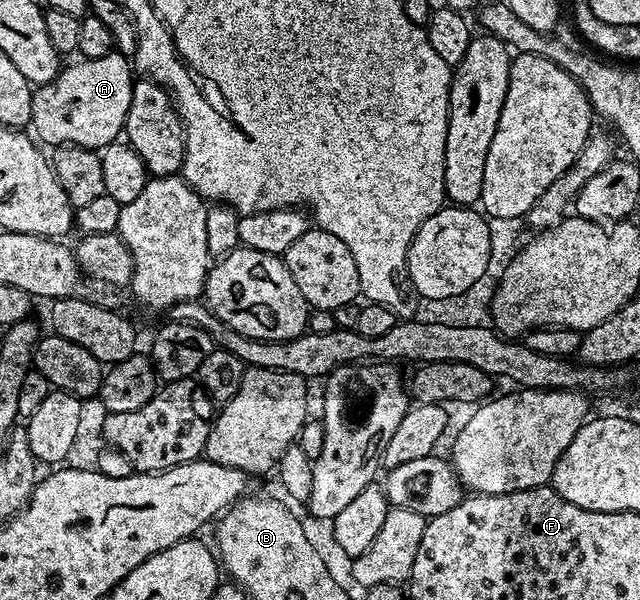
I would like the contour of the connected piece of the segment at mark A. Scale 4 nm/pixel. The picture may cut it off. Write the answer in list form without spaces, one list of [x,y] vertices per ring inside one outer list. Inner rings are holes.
[[[116,51],[105,54],[105,58],[80,59],[78,63],[66,65],[55,79],[34,89],[29,124],[39,128],[38,139],[44,145],[76,144],[101,150],[106,144],[116,143],[123,132],[136,82],[133,64]]]

